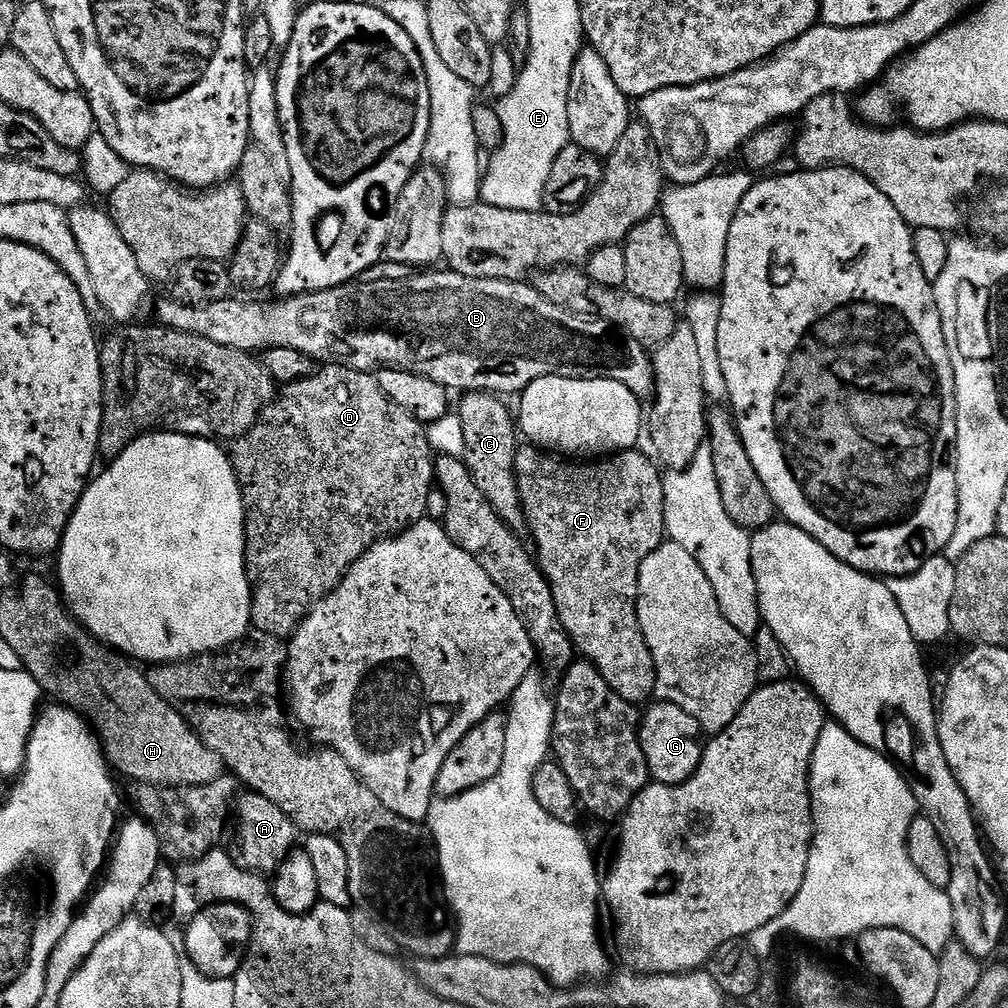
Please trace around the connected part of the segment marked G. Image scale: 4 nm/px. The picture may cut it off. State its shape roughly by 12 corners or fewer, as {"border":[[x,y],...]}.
{"border":[[669,700],[638,720],[648,775],[684,784],[704,757],[702,729]]}

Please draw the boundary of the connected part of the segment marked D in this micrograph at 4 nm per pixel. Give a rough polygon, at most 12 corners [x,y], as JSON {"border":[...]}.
{"border":[[372,372],[230,444],[251,627],[288,638],[425,519],[428,430]]}

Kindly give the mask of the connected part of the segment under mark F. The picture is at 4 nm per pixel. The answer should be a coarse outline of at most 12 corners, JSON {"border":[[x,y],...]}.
{"border":[[535,446],[516,481],[575,651],[623,700],[655,693],[642,562],[664,476],[629,450]]}

